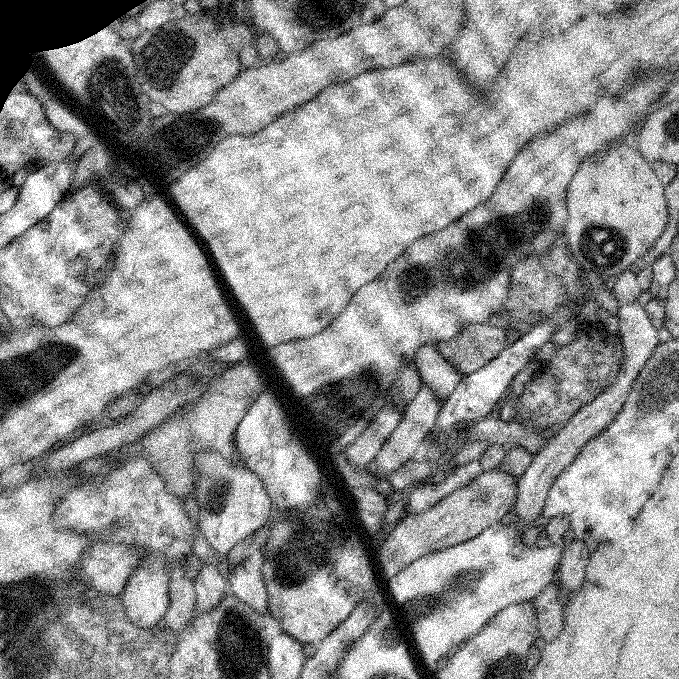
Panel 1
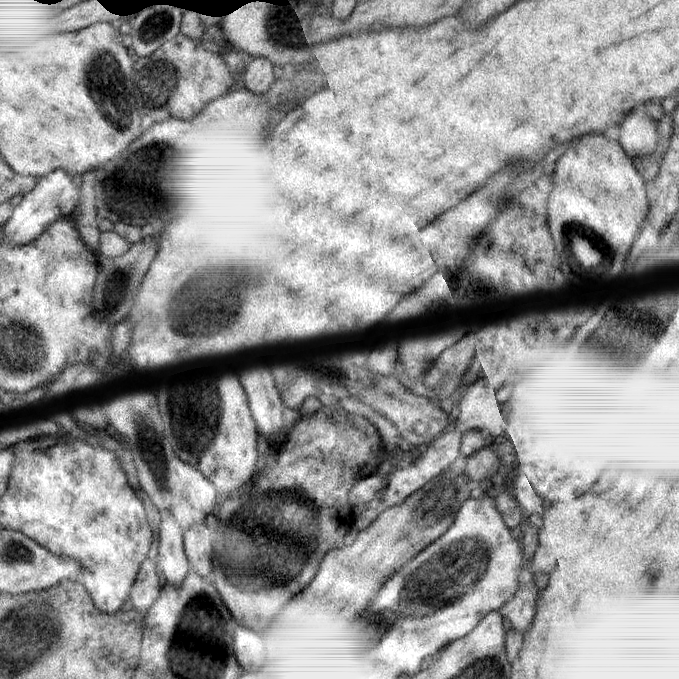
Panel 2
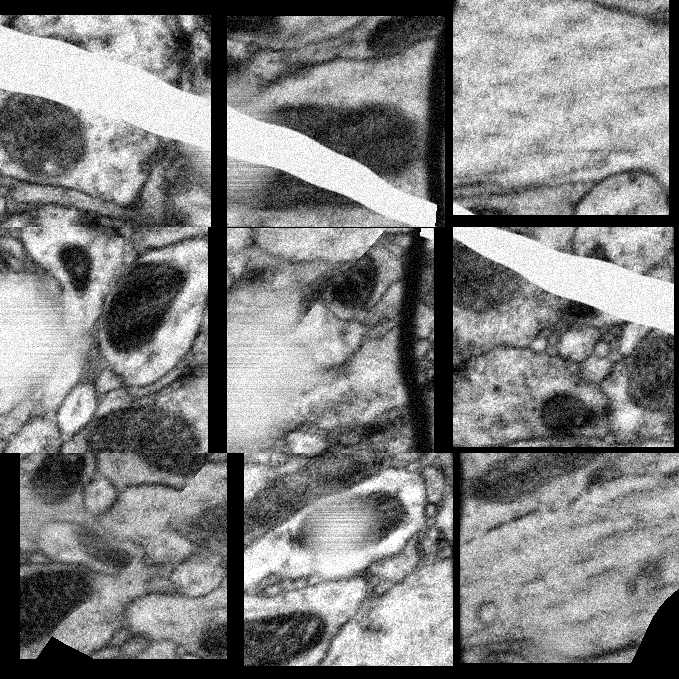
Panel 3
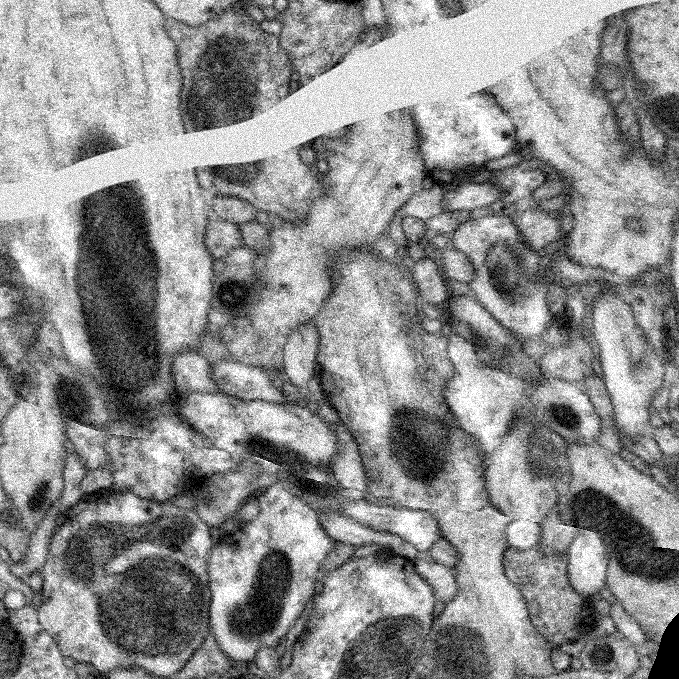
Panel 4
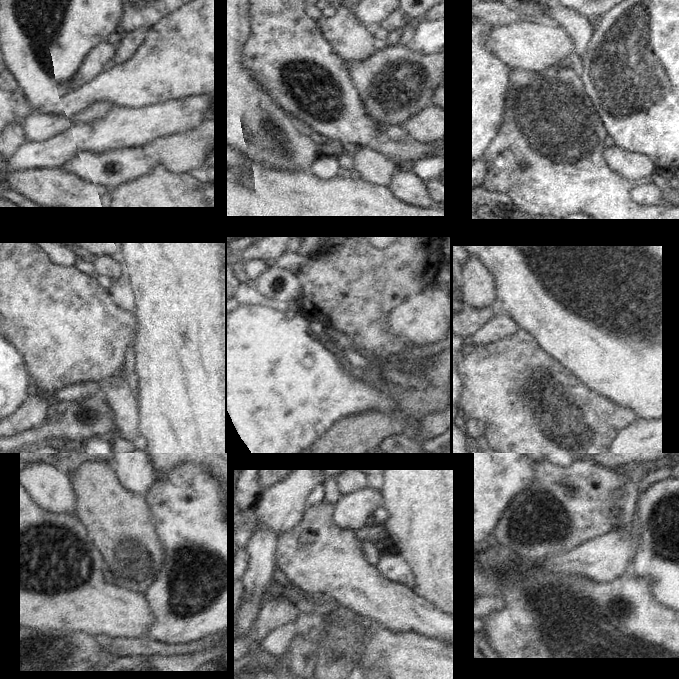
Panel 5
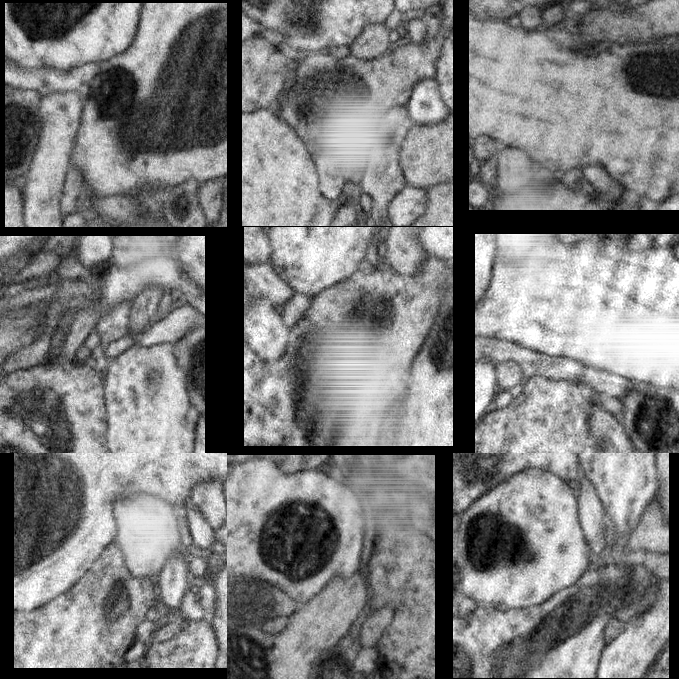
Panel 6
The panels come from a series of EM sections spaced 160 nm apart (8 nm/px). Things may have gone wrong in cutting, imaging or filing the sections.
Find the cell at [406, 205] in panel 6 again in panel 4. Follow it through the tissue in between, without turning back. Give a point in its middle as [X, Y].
[588, 555]

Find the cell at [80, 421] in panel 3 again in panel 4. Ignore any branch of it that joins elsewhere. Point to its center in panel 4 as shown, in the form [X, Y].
[420, 527]

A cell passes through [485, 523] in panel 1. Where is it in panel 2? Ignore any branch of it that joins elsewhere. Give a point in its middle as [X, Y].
[349, 579]

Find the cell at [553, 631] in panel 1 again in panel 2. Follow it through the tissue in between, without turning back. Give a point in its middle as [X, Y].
[521, 613]

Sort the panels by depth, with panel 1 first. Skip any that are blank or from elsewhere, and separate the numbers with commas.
1, 2, 3, 4, 5, 6

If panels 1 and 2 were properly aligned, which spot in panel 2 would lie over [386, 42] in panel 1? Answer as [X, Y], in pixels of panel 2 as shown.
[362, 29]

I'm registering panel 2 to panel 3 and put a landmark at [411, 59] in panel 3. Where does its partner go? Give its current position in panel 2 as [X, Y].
[297, 152]

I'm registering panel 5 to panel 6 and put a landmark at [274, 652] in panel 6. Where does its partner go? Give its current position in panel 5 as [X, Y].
[87, 588]

